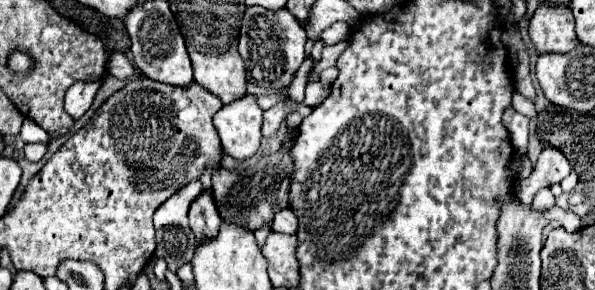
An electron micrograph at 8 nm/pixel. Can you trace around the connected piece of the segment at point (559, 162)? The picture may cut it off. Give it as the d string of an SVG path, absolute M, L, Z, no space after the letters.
M546 146L542 150L530 178L520 180L520 186L516 188L516 194L526 206L532 206L532 200L534 200L538 190L542 190L546 186L552 186L556 182L562 182L570 174L570 170L572 170L572 166L566 160L566 156L558 148L548 148Z

